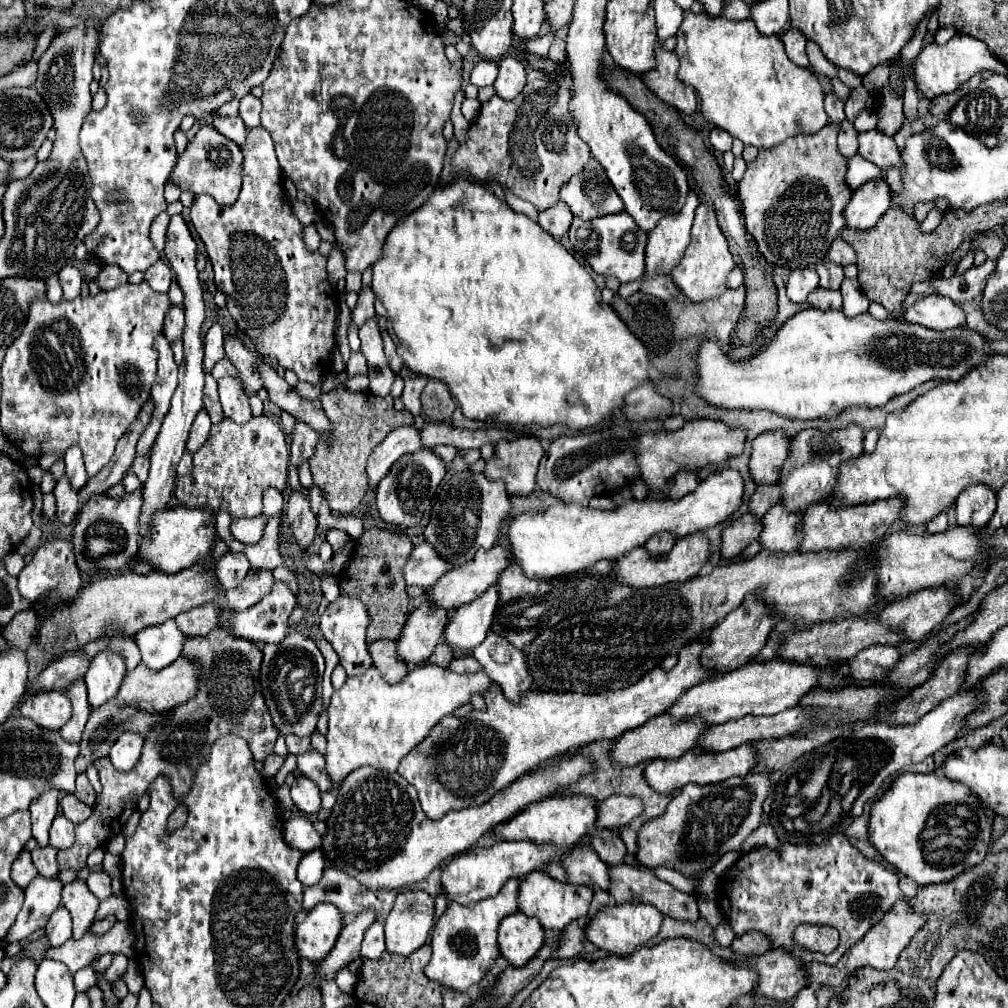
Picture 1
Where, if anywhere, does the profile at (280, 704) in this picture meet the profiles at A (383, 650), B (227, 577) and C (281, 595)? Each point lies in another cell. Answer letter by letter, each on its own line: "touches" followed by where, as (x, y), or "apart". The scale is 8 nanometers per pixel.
A: apart
B: apart
C: touches (281, 640)

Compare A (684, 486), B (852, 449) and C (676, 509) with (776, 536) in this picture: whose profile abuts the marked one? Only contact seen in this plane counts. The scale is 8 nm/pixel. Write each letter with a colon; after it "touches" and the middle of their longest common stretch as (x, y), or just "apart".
A: apart
B: touches (789, 510)
C: apart

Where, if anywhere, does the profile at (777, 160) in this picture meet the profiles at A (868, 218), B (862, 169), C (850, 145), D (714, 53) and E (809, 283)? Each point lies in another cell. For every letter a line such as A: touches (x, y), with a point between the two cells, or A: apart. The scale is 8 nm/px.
A: touches (843, 208)
B: touches (845, 176)
C: touches (837, 143)
D: touches (793, 136)
E: touches (802, 268)

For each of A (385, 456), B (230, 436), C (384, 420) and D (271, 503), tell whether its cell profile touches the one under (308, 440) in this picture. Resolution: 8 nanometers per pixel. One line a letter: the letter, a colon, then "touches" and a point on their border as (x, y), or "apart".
A: apart
B: touches (289, 452)
C: touches (315, 452)
D: apart

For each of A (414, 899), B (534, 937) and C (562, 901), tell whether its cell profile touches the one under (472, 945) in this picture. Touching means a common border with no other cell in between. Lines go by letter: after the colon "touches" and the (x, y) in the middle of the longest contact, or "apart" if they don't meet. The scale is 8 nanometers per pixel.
A: touches (430, 932)
B: touches (497, 931)
C: touches (517, 894)

